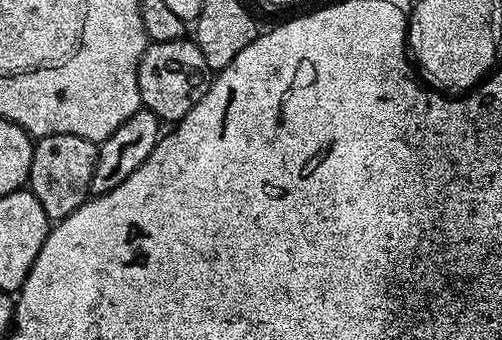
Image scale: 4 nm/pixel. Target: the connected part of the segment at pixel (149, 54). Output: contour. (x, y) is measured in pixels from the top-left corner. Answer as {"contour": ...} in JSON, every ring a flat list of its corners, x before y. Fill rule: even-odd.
{"contour":[[181,39,179,41,153,41,144,50,138,63,138,87,140,88,140,103,161,122,175,123,181,121,194,103,206,95,212,85,214,71,202,59,202,51,198,51,195,40]]}

